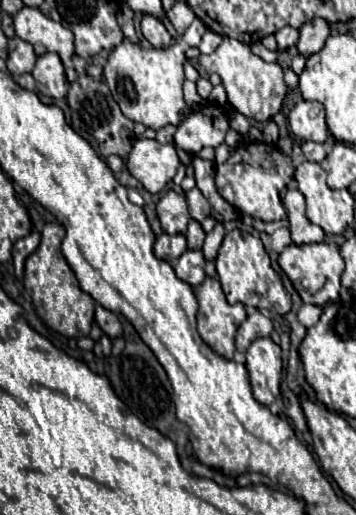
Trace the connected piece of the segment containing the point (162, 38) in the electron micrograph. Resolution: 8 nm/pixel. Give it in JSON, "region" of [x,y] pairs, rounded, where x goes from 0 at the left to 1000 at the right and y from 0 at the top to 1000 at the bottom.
{"region":[[[433,31],[399,35],[399,66],[433,93],[466,93],[483,85],[483,70],[461,54],[461,47],[449,39],[438,39]]]}

